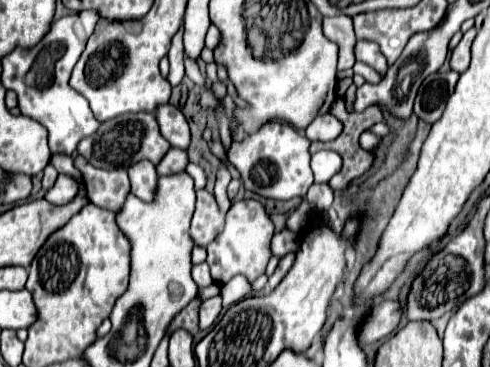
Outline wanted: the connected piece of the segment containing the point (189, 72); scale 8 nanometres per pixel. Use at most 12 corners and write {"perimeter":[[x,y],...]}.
{"perimeter":[[184,54],[185,74],[197,85],[210,89],[197,63]]}

